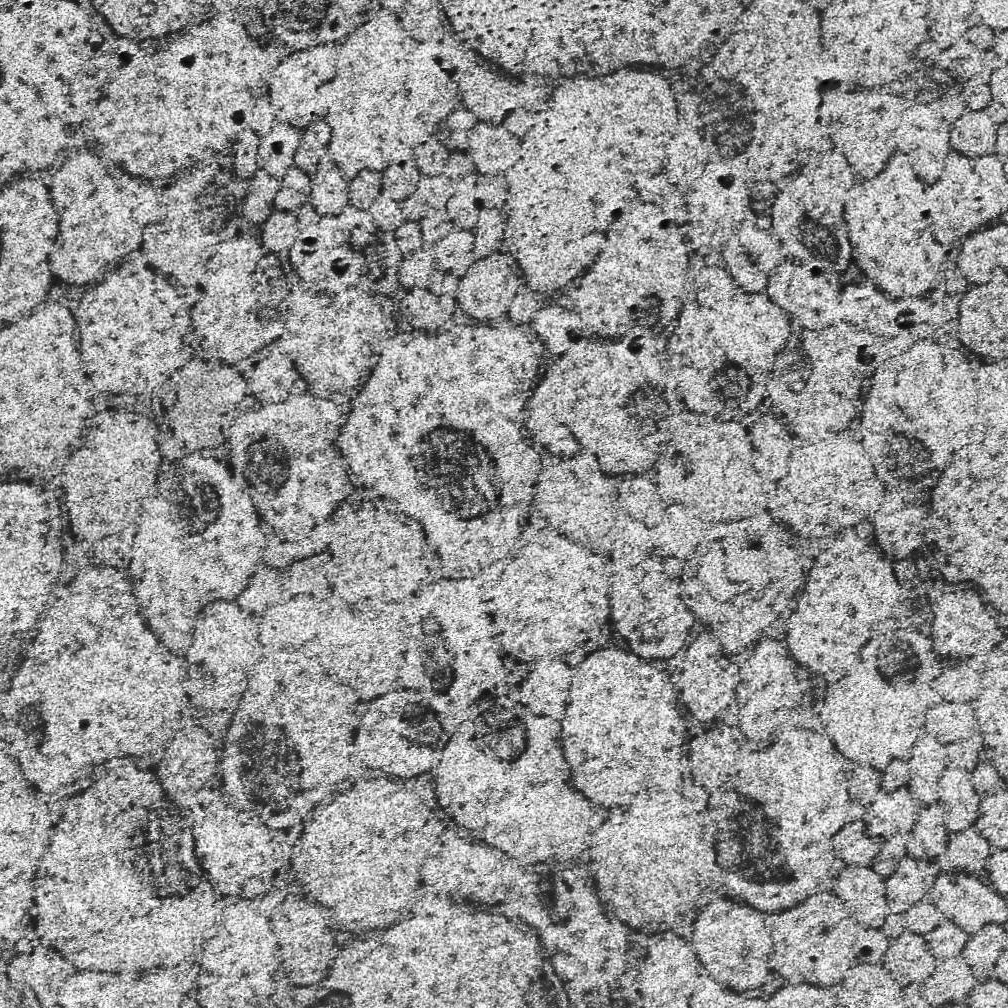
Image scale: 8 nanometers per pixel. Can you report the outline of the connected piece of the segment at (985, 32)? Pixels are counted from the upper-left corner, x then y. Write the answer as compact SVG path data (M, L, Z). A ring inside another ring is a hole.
M973 26L967 32L967 40L971 40L981 52L993 48L993 36L995 36L995 32L991 28L987 28L987 26Z

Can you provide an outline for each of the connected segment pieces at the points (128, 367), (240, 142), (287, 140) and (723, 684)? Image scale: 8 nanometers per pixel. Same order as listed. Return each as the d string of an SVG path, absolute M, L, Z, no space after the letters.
M140 257L122 262L113 275L87 292L75 311L77 342L79 342L79 360L85 366L85 374L91 384L99 390L119 394L140 394L151 392L161 386L170 374L187 364L189 357L183 351L186 347L187 304L181 300L177 290L161 276L155 276L143 265Z
M243 132L235 144L235 156L233 156L235 172L245 180L253 178L257 170L257 142L259 140L257 136L253 136L253 132Z
M277 122L273 132L269 132L269 136L265 136L259 144L259 166L281 178L291 164L291 154L299 144L299 136L301 130Z
M699 632L681 662L681 698L699 722L709 722L735 702L735 686L741 682L739 668L723 656L721 644L709 632Z

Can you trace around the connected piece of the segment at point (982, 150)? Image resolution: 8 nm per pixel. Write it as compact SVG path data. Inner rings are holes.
M965 108L961 118L953 122L951 148L965 156L993 156L997 128L985 112Z

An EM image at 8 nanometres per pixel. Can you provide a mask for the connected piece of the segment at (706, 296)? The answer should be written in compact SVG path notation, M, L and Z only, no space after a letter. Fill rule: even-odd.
M705 268L697 284L689 290L687 302L677 316L678 323L669 338L669 366L675 372L683 400L695 414L705 412L749 412L751 406L765 398L765 380L769 378L773 354L787 342L793 324L779 304L773 304L761 292L741 292L723 268Z

